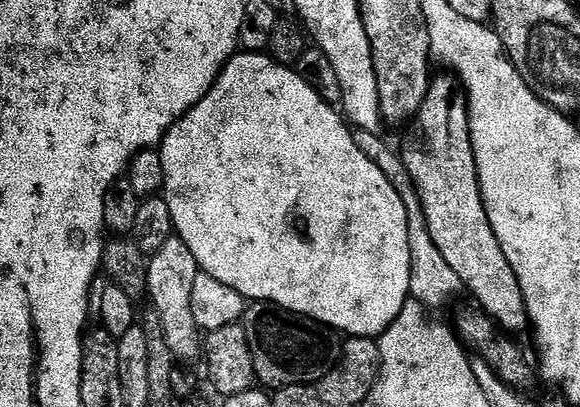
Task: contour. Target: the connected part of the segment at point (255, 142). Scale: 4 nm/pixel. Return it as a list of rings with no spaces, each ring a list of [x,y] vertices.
[[[241,50],[232,56],[209,93],[195,107],[187,110],[187,114],[183,114],[183,118],[179,118],[161,139],[159,151],[165,179],[163,198],[171,210],[174,233],[187,242],[202,273],[237,291],[246,301],[278,304],[289,312],[318,320],[346,337],[379,338],[389,329],[391,322],[399,318],[399,310],[403,310],[406,300],[410,299],[411,246],[407,242],[407,206],[403,206],[403,198],[399,198],[399,193],[377,164],[359,150],[353,132],[345,132],[347,121],[344,115],[322,100],[302,76],[291,74],[290,65],[281,64],[261,52]]]

